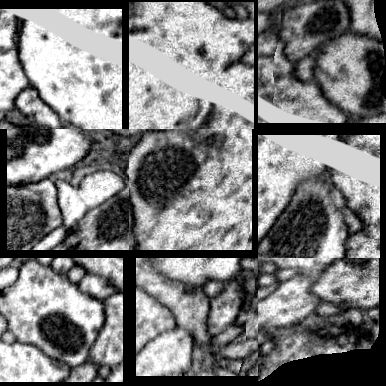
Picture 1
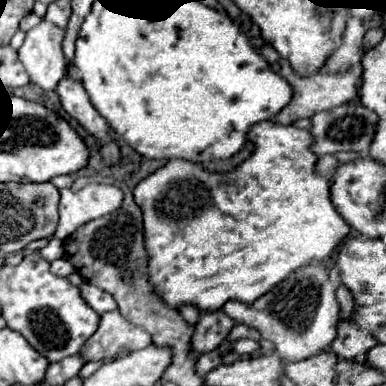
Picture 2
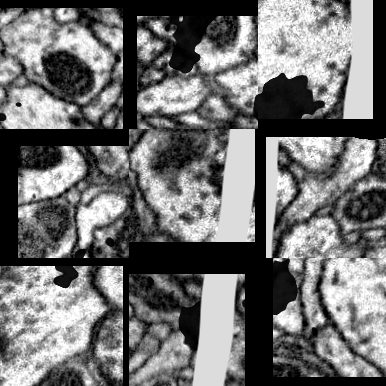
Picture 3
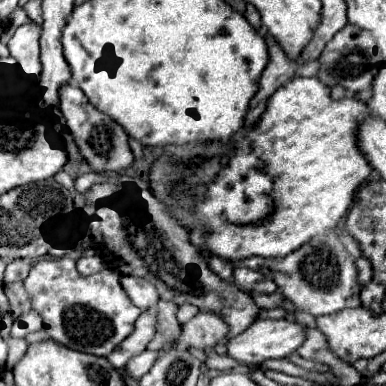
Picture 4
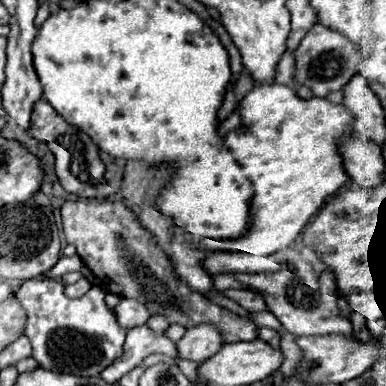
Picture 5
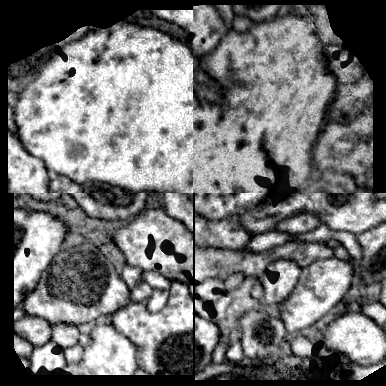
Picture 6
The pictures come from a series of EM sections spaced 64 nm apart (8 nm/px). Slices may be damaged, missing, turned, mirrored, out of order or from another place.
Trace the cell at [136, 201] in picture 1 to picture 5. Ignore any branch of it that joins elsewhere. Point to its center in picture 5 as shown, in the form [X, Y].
[290, 147]

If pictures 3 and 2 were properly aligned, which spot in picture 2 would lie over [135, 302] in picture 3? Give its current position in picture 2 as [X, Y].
[126, 304]

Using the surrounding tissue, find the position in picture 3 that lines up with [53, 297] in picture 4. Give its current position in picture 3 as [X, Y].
[33, 46]

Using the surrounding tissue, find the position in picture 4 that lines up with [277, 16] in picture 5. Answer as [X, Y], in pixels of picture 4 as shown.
[312, 9]

